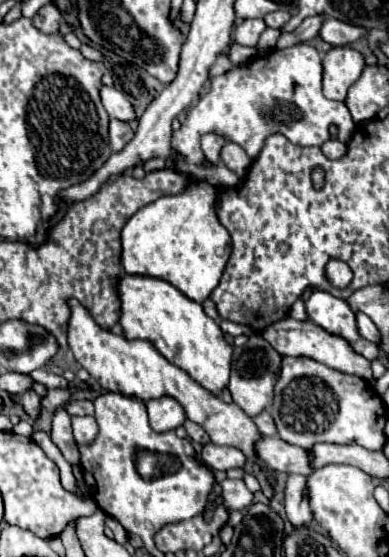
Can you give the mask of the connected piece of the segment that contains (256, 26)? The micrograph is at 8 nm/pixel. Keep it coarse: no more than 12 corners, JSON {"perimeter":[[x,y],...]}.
{"perimeter":[[246,19],[234,29],[234,43],[256,47],[264,19]]}

